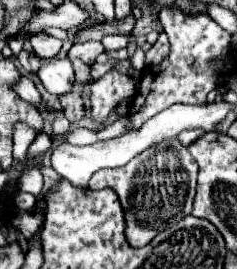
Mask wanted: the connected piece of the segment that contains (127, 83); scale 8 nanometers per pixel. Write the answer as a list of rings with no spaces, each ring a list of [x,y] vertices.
[[[118,70],[106,72],[102,78],[92,82],[92,118],[104,122],[118,102],[132,98],[136,94],[136,80]]]

